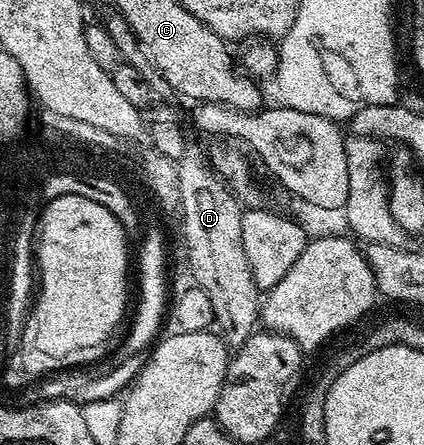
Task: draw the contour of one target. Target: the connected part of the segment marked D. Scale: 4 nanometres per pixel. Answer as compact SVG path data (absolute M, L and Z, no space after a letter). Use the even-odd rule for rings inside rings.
M186 143L183 154L176 161L179 180L179 212L183 214L183 240L185 254L193 276L192 281L207 294L213 306L214 321L218 324L218 331L222 334L226 345L233 350L242 348L256 331L260 319L261 294L257 283L254 282L250 268L247 266L247 256L243 249L242 214L243 206L239 199L226 186L224 180L217 175L208 164L206 149Z

